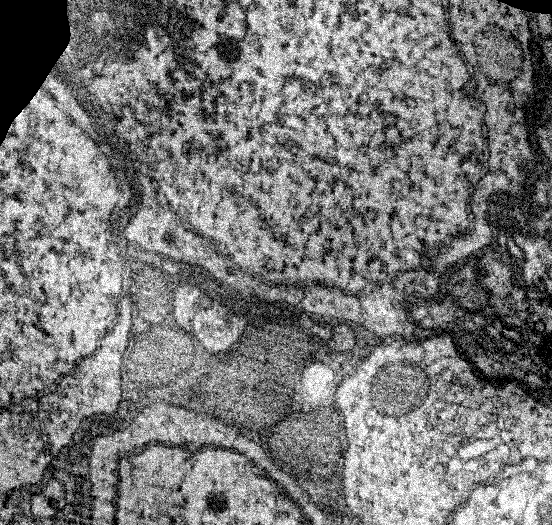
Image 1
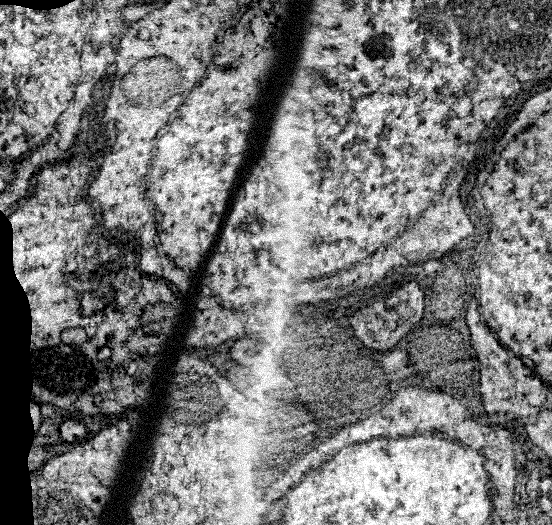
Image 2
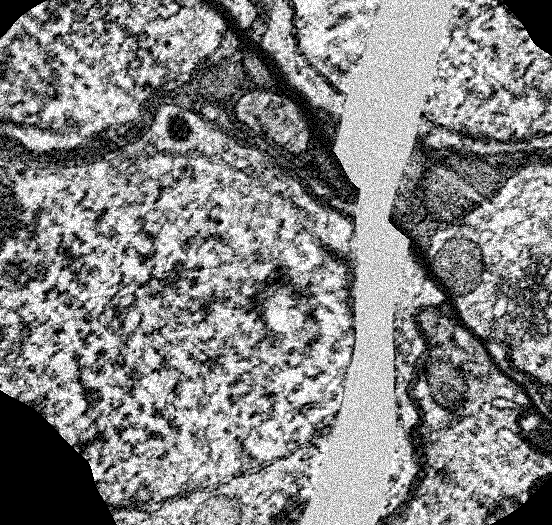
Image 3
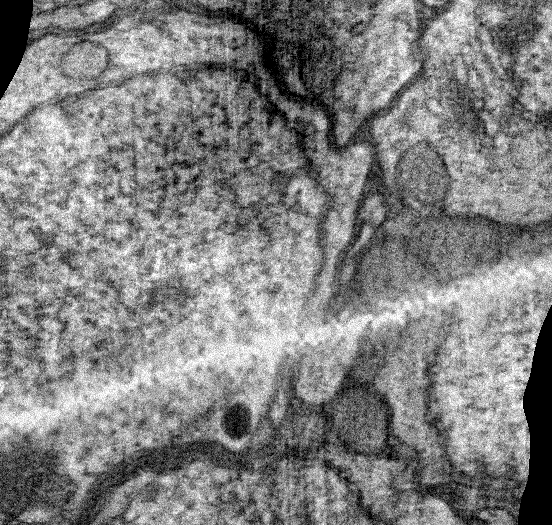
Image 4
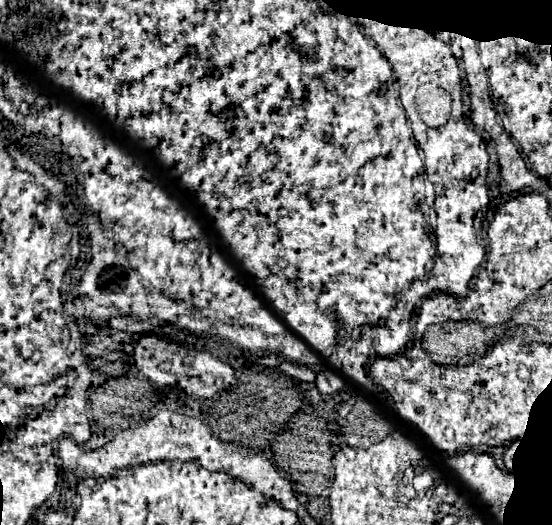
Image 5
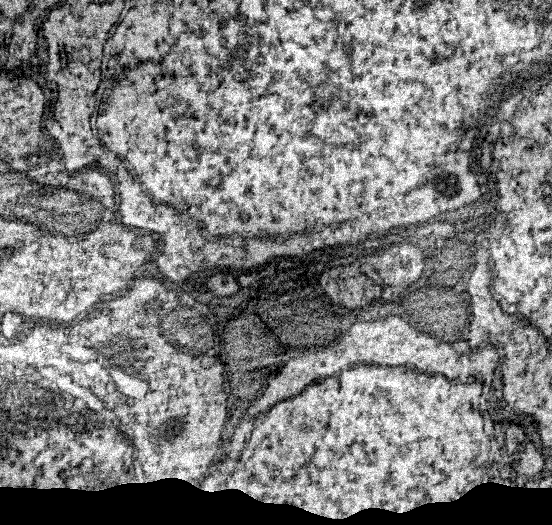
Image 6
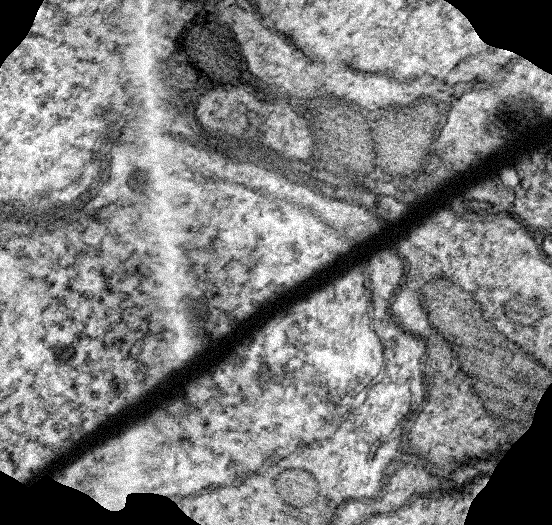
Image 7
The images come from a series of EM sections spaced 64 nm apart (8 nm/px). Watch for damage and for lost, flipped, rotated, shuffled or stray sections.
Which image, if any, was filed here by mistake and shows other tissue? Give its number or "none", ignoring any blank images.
none

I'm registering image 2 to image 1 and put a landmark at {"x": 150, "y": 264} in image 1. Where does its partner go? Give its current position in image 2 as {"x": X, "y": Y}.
{"x": 446, "y": 261}

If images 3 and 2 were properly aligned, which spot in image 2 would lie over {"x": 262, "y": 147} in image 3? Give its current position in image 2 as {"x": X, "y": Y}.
{"x": 373, "y": 290}

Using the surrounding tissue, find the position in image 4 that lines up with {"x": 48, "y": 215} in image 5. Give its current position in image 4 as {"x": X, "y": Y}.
{"x": 170, "y": 486}

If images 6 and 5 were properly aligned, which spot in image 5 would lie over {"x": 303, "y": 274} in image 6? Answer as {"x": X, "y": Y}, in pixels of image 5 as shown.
{"x": 252, "y": 371}

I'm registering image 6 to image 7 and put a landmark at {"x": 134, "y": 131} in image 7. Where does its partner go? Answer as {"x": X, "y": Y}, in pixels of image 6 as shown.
{"x": 479, "y": 221}

